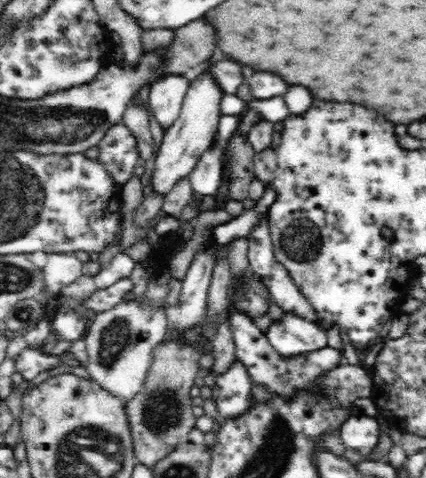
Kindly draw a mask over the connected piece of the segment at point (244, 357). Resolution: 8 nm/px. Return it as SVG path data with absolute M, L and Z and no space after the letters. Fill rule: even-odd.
M230 309L227 318L236 345L236 359L247 369L249 378L256 385L262 385L276 395L292 399L297 394L297 390L312 388L322 374L328 374L328 371L336 369L344 360L342 351L330 346L293 357L282 356L273 349L267 336L258 329L250 317Z

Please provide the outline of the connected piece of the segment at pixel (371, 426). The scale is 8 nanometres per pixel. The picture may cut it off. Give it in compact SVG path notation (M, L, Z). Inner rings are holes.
M352 414L343 422L339 435L348 448L353 448L363 455L372 454L377 448L380 436L378 417Z

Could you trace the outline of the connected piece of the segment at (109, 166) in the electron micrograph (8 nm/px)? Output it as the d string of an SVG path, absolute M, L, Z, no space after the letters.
M122 122L111 126L101 141L97 160L116 185L124 185L134 176L140 158L137 140Z

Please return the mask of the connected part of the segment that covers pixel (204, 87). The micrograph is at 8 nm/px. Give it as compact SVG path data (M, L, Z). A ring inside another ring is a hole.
M208 67L196 78L189 81L188 90L183 98L180 116L165 130L163 142L160 144L154 163L150 163L153 192L168 194L172 186L194 170L204 152L214 144L218 132L219 120L223 115L220 111L220 102L225 95L219 84L215 82Z

